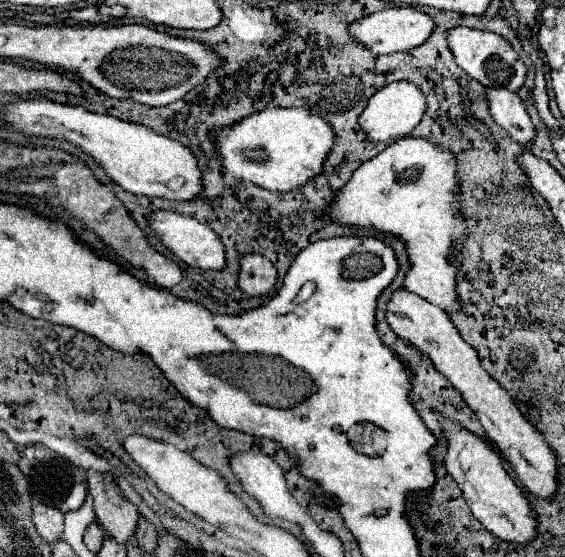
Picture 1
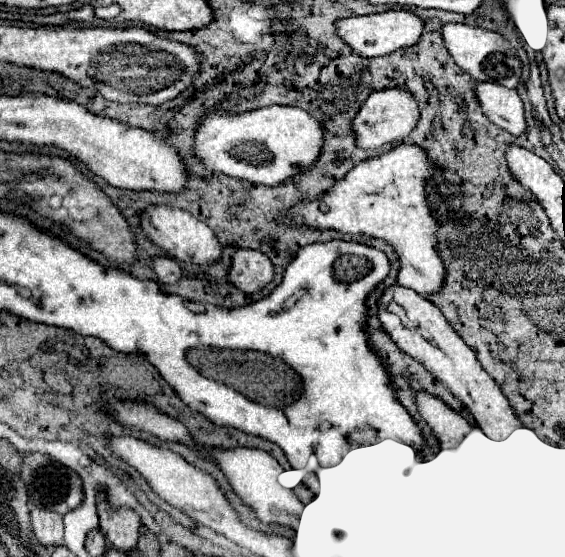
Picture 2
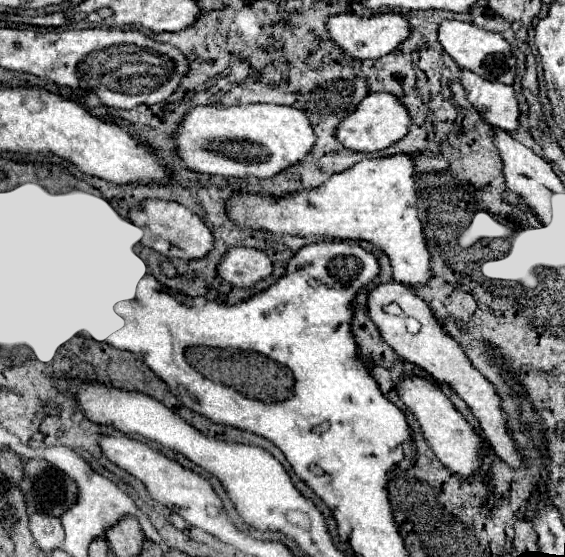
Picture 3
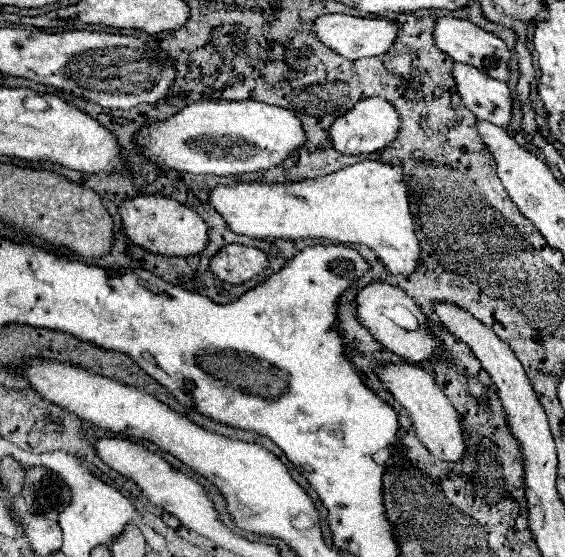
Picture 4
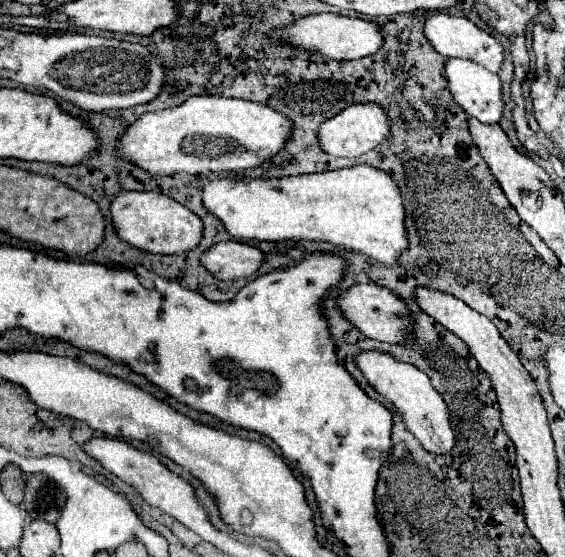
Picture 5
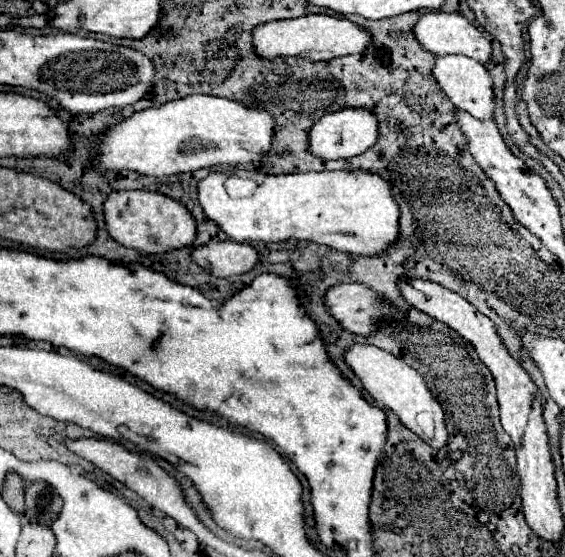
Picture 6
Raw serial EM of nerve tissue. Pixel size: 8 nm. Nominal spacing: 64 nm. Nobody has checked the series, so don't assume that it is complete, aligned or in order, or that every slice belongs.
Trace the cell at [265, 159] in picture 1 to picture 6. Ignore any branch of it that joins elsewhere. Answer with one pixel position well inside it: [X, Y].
[199, 132]

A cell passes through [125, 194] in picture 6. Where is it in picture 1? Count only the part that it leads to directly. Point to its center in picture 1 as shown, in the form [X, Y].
[192, 242]

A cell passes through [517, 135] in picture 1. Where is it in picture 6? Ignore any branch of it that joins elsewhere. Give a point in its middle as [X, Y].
[469, 85]

